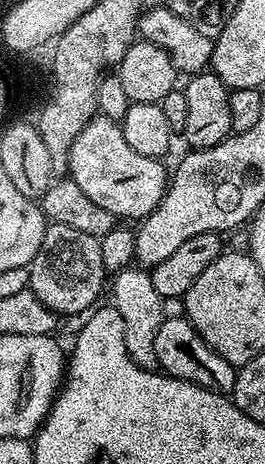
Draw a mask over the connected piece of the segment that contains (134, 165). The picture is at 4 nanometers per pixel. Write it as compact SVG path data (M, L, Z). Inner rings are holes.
M97 115L82 127L78 139L72 141L68 156L67 176L89 199L94 199L98 207L110 211L117 219L149 217L160 205L164 190L168 187L169 174L159 160L146 155L138 155L130 143L126 143L119 124L109 117Z

